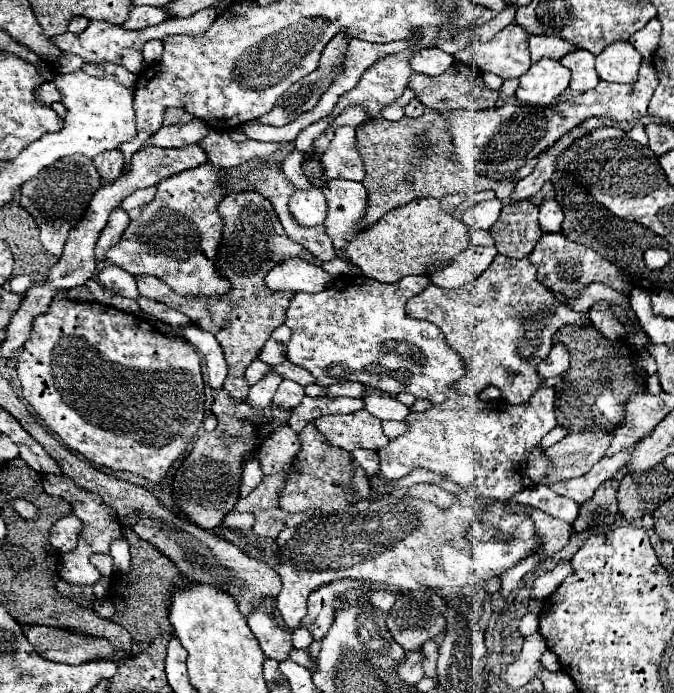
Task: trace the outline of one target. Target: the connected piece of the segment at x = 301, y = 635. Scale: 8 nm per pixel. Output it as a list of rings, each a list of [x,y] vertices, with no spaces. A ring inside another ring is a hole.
[[[298,627],[298,629],[292,633],[292,645],[294,645],[296,649],[306,649],[310,643],[312,643],[312,635],[310,635],[304,627]]]

